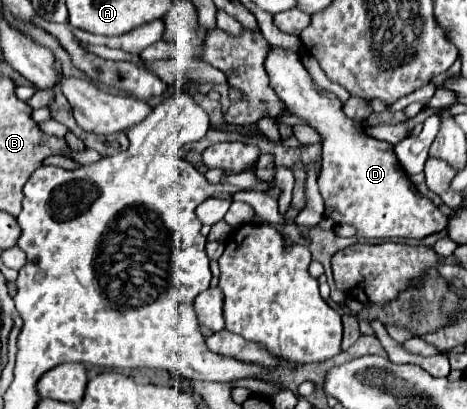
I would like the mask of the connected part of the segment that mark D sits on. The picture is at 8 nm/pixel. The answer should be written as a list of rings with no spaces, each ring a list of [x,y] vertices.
[[[271,47],[265,57],[265,71],[271,89],[287,109],[307,119],[321,133],[323,171],[319,175],[319,191],[325,201],[325,217],[331,217],[337,225],[349,223],[357,227],[357,237],[423,239],[447,229],[449,217],[433,201],[423,197],[397,167],[393,145],[363,135],[355,121],[343,117],[341,101],[313,83],[295,51]]]

